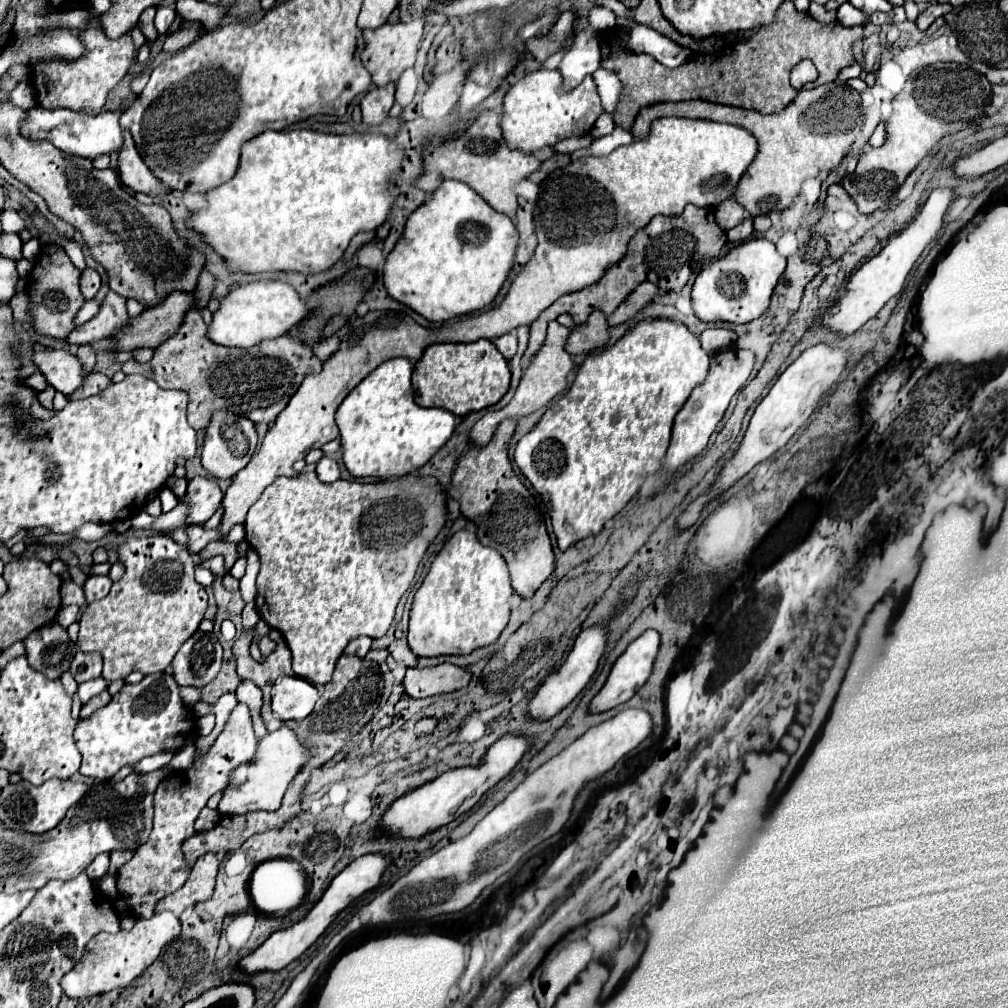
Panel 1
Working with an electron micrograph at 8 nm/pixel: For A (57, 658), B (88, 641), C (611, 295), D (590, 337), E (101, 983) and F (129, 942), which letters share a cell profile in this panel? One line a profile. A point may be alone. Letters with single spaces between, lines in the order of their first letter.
A
B
C
D
E F

